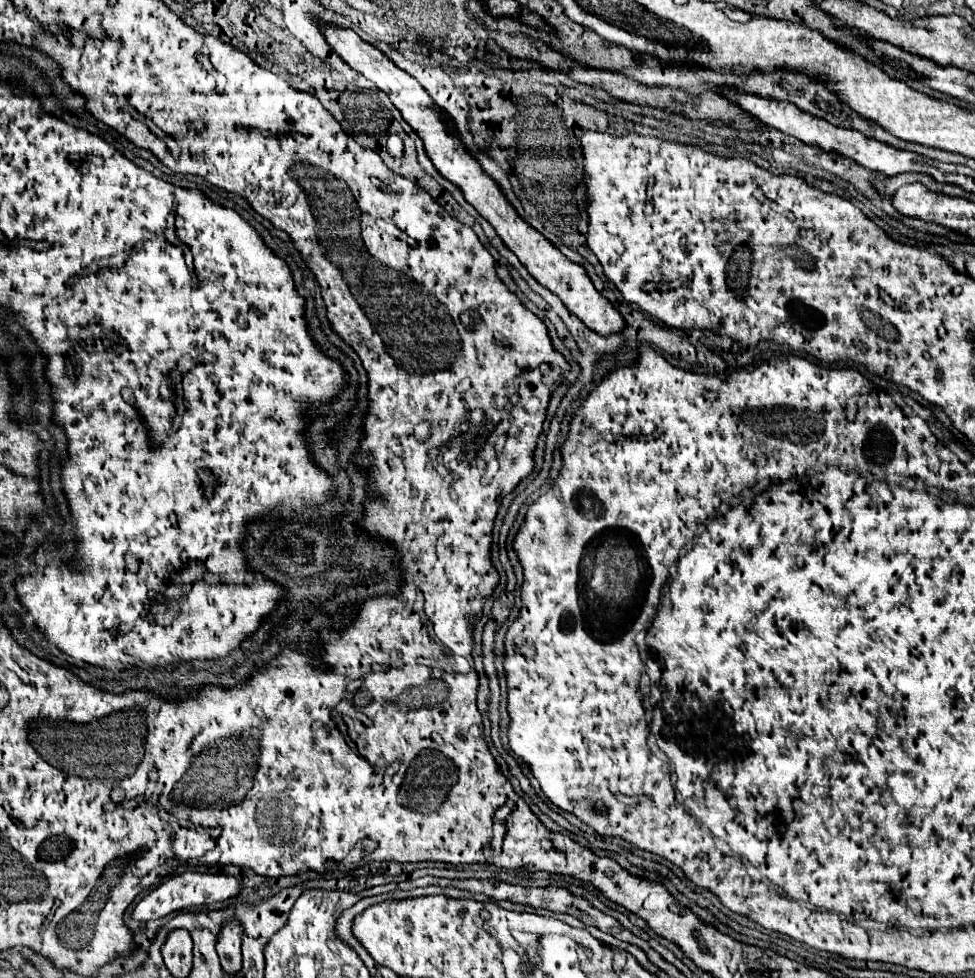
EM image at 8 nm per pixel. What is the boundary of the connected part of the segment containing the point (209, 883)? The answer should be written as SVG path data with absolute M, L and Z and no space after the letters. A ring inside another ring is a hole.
M184 872L180 876L174 876L166 882L162 882L158 888L154 888L150 894L146 894L134 908L132 918L140 922L148 922L154 918L164 918L170 912L192 908L192 906L202 906L202 904L212 904L220 902L226 898L232 898L240 892L240 882L234 876L226 874L200 874L200 872Z

